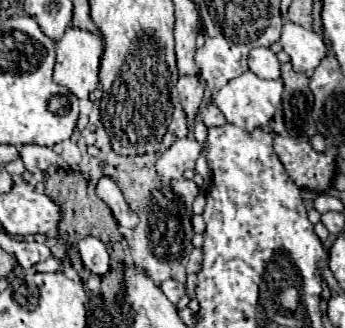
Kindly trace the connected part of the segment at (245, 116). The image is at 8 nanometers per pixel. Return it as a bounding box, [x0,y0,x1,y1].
[214,71,282,131]

